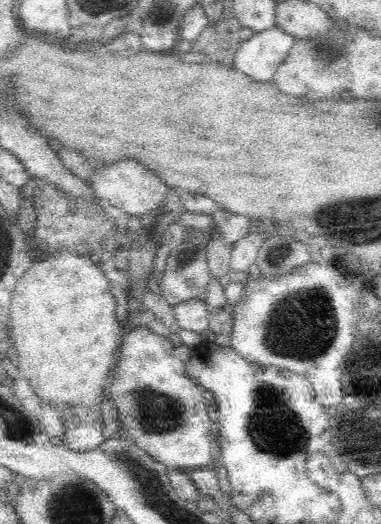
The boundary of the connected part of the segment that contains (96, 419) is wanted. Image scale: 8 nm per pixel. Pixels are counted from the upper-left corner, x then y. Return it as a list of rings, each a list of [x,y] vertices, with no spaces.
[[[69,406],[62,416],[65,421],[64,444],[74,451],[92,451],[102,445],[108,436],[100,409]]]

